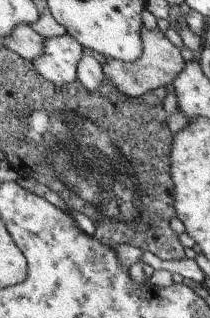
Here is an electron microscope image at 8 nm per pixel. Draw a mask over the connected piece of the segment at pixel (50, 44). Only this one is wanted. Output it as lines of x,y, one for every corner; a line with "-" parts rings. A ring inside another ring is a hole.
69,32
44,39
42,54
31,61
35,69
51,83
65,85
78,79
77,64
84,47

